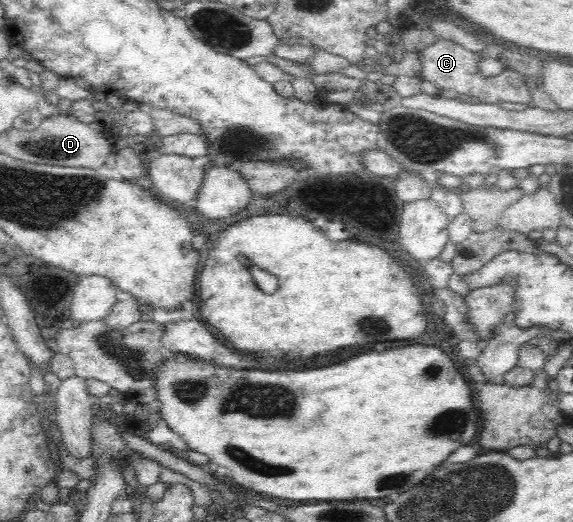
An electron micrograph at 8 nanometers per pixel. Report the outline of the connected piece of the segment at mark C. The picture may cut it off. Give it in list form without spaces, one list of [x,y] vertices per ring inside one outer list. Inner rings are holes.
[[[437,40],[433,45],[426,47],[419,53],[422,70],[421,79],[434,83],[440,90],[455,91],[460,95],[469,95],[472,101],[485,103],[487,105],[528,104],[532,101],[531,90],[526,78],[515,70],[504,70],[501,74],[486,77],[479,73],[479,62],[483,60],[484,54],[471,52],[462,45],[453,41]]]

